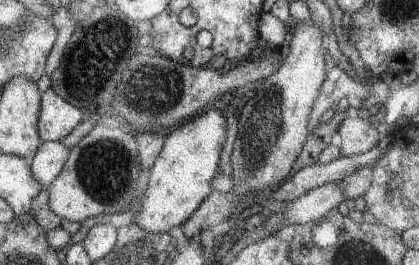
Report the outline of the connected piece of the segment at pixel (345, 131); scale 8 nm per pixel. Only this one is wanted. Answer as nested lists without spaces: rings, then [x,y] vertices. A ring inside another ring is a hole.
[[[347,118],[340,125],[337,133],[342,137],[340,152],[342,157],[363,154],[379,144],[381,134],[376,130],[374,119]]]

